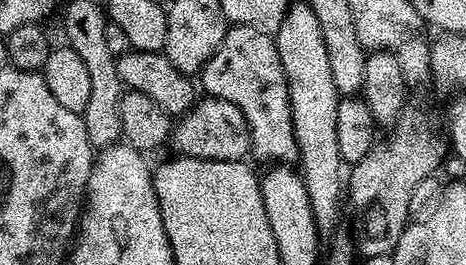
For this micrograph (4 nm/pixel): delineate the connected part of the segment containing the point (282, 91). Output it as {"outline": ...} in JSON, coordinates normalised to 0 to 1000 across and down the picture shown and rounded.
{"outline":[[[487,98],[481,155],[472,155],[472,185],[455,200],[455,215],[436,245],[429,272],[429,328],[444,362],[498,381],[515,426],[524,426],[524,457],[532,457],[536,491],[539,589],[562,611],[562,623],[622,623],[639,596],[635,502],[627,487],[627,411],[618,366],[618,321],[609,245],[601,245],[601,200],[590,136],[569,132],[558,109],[539,102]]]}

